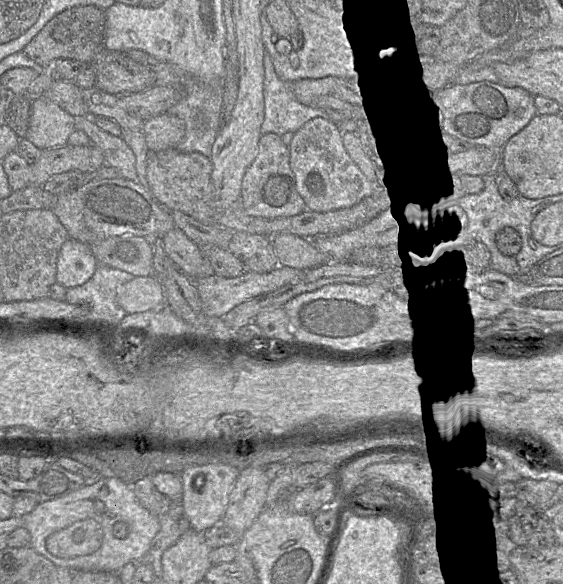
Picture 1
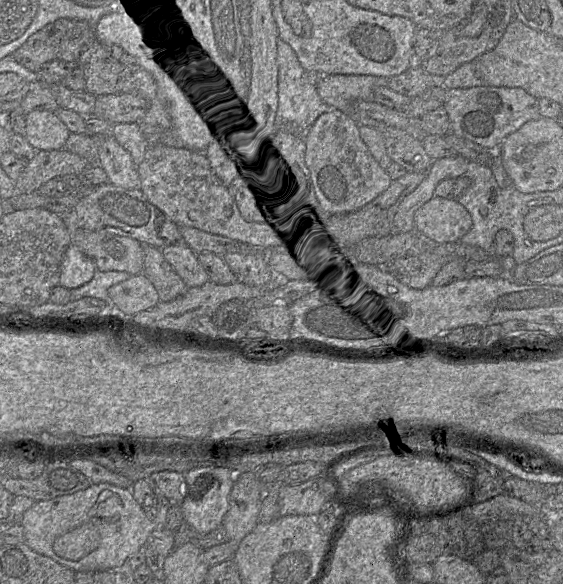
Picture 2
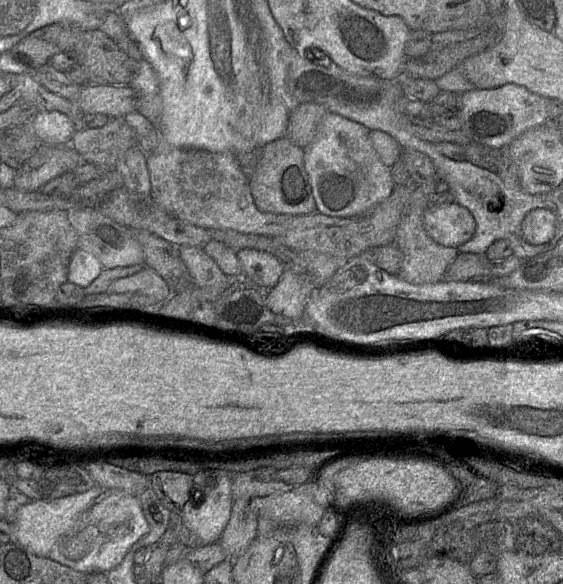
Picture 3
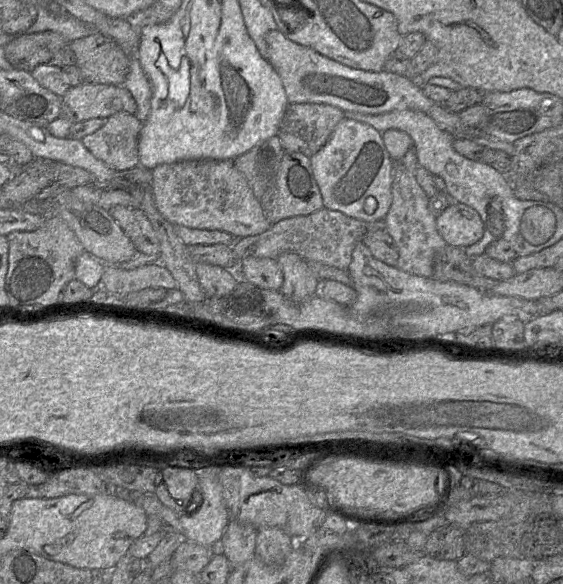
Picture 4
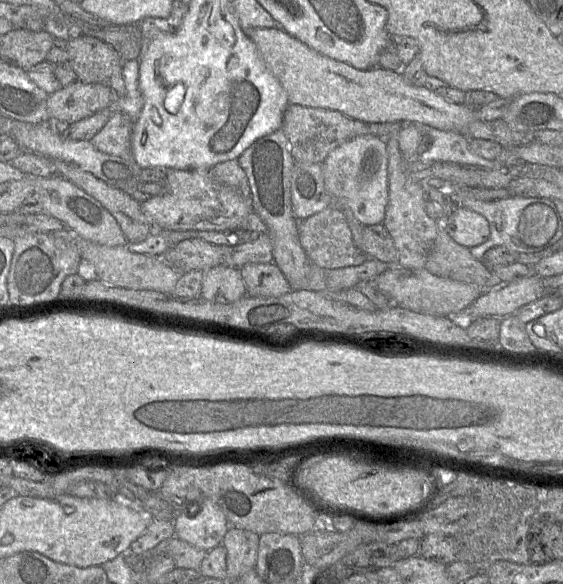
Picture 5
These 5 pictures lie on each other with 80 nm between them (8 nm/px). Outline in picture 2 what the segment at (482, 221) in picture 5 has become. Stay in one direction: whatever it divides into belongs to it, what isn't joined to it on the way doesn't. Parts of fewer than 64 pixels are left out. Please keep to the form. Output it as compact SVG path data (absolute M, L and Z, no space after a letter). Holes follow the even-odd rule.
M431 198L414 215L414 232L437 244L456 243L471 227L469 212L451 198Z

